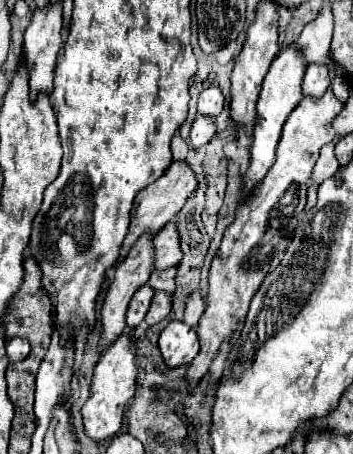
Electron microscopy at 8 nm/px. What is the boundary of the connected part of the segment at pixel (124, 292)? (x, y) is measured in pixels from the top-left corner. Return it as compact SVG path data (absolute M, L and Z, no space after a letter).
M144 233L134 245L132 249L128 251L126 259L122 263L118 263L116 267L116 275L114 275L114 281L110 283L110 289L108 289L108 295L104 299L104 307L102 307L102 349L106 349L110 343L114 343L114 339L124 331L126 327L126 309L128 309L128 303L132 299L132 295L136 293L136 289L140 289L142 285L148 283L148 277L154 269L154 245L152 245L152 235L150 233Z

